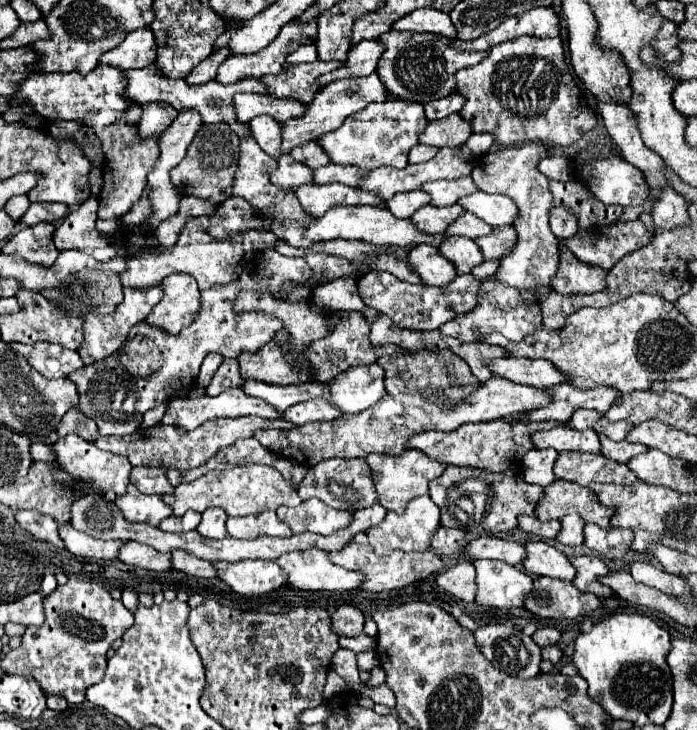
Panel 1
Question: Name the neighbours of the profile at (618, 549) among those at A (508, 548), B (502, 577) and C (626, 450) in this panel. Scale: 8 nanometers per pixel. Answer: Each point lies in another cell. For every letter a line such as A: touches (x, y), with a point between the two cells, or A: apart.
A: apart
B: apart
C: apart

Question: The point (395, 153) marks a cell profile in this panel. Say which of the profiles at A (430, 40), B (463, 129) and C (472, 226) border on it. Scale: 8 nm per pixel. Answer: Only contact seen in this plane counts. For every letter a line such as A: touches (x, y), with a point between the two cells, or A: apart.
A: touches (411, 101)
B: touches (422, 131)
C: apart

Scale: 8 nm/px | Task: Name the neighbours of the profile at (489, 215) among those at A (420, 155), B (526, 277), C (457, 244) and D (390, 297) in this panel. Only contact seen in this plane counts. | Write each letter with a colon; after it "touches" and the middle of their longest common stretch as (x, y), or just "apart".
A: apart
B: touches (509, 197)
C: apart
D: apart

